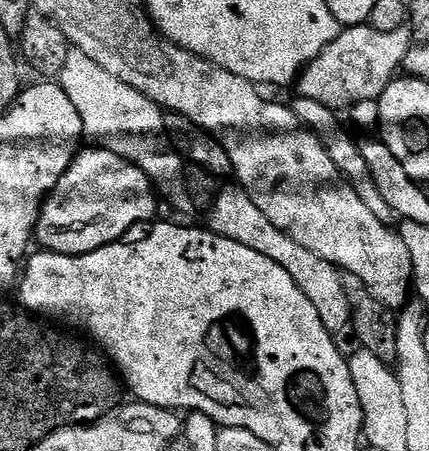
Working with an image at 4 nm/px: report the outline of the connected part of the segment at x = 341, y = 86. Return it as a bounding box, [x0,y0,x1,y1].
[299,23,412,111]

